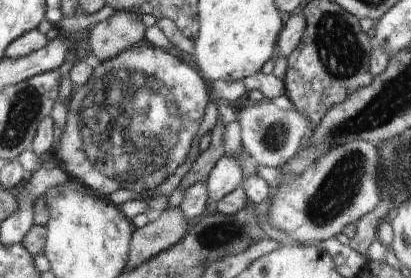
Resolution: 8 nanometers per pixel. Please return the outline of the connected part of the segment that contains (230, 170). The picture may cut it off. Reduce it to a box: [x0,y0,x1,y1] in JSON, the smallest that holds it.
[206,154,245,212]

